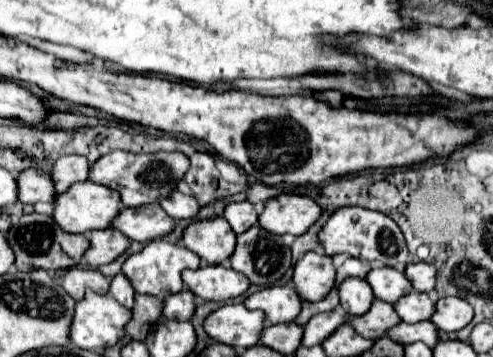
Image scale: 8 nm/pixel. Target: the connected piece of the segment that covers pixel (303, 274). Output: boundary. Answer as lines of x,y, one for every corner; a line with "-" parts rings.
307,252
295,264
293,284
297,294
303,300
309,300
309,302
323,300
335,286
335,268
333,268
331,256

